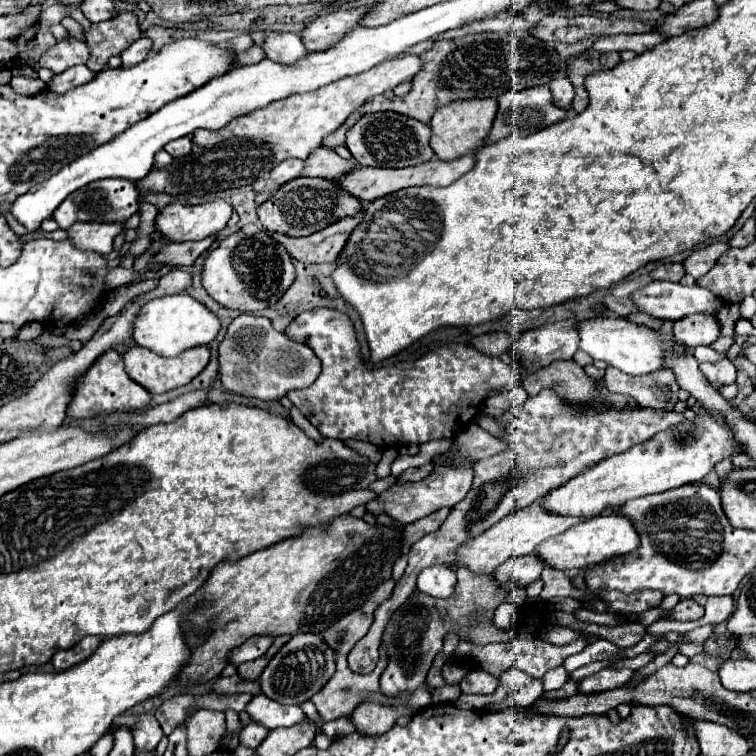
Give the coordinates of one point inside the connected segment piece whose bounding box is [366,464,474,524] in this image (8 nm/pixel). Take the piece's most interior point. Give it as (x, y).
(446, 486)

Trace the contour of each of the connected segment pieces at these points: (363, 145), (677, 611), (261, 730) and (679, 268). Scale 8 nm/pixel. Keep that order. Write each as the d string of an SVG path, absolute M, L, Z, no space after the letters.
M374 112L364 114L348 132L346 148L352 152L354 160L362 166L386 166L386 168L406 168L432 160L434 150L430 148L430 126L414 118L396 112Z
M680 600L664 616L666 618L674 618L674 620L698 620L698 618L704 616L704 608L700 604L696 604L694 600Z
M250 722L240 734L240 744L250 746L250 748L258 748L262 744L262 740L266 738L266 734L268 734L268 730L264 726L260 726L256 722Z
M662 262L658 264L650 276L654 280L670 280L670 282L680 282L680 278L684 276L684 266L680 262Z

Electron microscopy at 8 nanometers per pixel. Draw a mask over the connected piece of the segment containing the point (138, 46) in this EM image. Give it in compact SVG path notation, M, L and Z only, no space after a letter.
M142 36L140 40L136 40L136 42L122 54L122 66L134 66L134 64L142 62L142 60L148 56L150 48L152 48L152 40L146 38L146 36Z

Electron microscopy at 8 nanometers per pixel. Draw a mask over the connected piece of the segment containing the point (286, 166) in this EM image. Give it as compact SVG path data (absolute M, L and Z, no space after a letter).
M286 158L284 162L280 162L280 164L268 174L268 178L274 180L276 184L286 184L286 182L290 182L290 180L294 180L294 178L300 176L302 166L304 166L304 160Z

